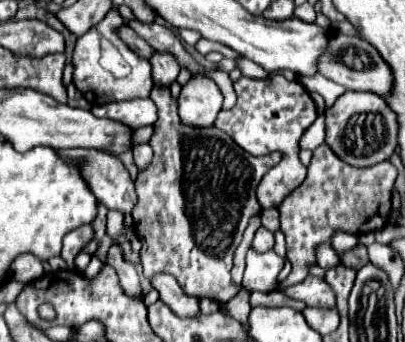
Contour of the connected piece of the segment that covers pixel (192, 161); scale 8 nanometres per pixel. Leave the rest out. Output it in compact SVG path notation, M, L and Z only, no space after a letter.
M153 87L151 99L157 105L159 115L159 119L153 125L153 137L149 141L149 145L155 151L155 157L145 169L139 169L137 173L135 179L137 205L133 209L135 233L143 243L141 247L143 273L147 279L151 279L155 273L171 273L183 287L183 291L189 295L209 297L219 303L229 301L241 291L241 285L235 285L231 279L233 253L243 239L243 231L251 215L261 211L255 197L255 187L261 181L261 177L273 165L277 165L277 161L281 161L281 153L251 157L247 151L235 145L235 141L227 133L221 133L215 127L191 129L181 125L177 115L177 101L169 95L169 89Z

